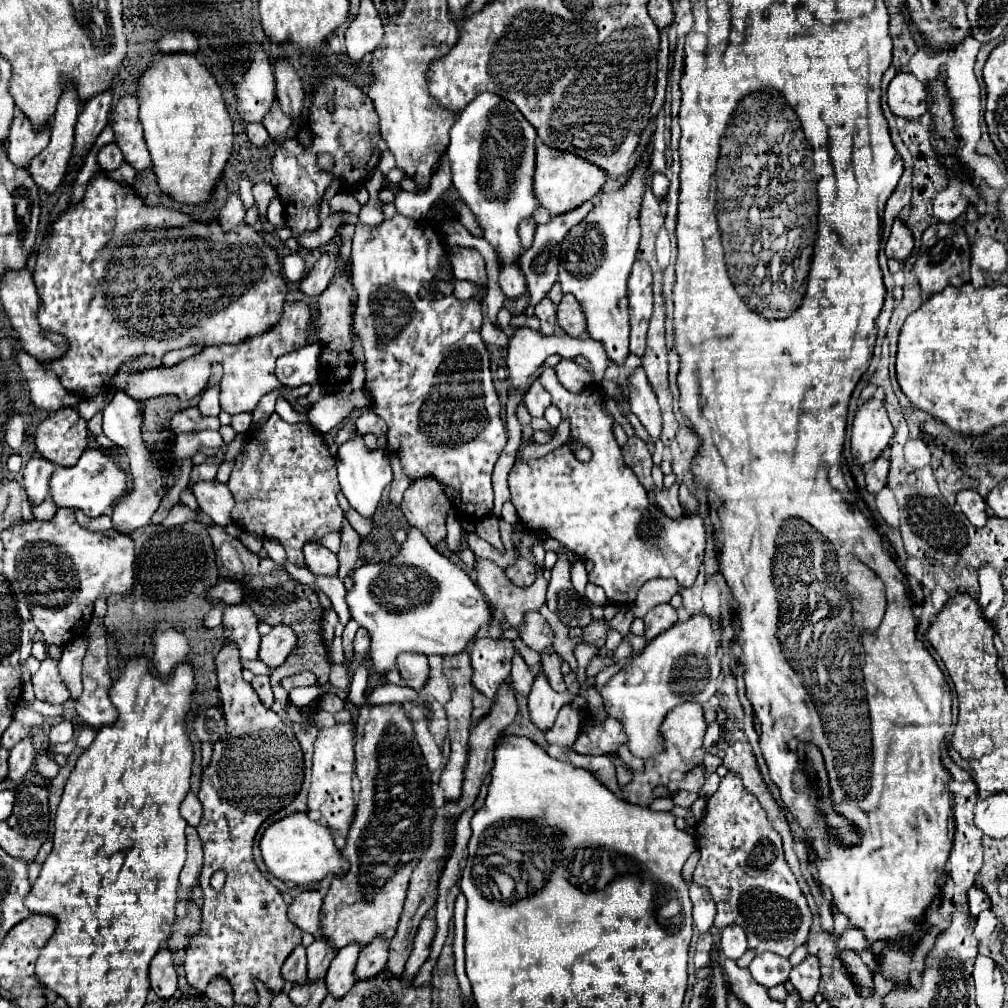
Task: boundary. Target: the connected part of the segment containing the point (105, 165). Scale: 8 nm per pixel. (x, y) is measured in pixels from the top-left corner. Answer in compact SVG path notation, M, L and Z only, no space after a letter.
M116 142L106 144L106 146L98 152L98 164L100 164L100 168L102 168L102 170L106 170L106 172L116 170L122 162L124 162L124 158L122 158L120 148L116 146Z

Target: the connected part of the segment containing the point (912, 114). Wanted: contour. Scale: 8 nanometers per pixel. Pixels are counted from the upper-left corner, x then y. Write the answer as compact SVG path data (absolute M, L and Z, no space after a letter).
M900 72L888 86L888 106L892 114L916 120L926 112L926 86L910 72Z

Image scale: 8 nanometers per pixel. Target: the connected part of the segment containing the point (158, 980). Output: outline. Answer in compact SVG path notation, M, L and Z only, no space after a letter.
M158 950L150 962L150 984L160 998L170 998L176 992L176 968L170 950Z

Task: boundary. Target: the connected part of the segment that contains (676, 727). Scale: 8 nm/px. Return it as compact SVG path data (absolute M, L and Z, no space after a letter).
M686 702L676 706L674 710L668 712L664 726L662 726L662 734L666 738L666 748L660 756L656 756L654 760L646 760L646 770L644 774L634 772L632 782L622 788L624 798L632 804L640 804L640 806L648 806L656 796L652 794L652 788L658 784L664 784L672 794L678 790L690 790L690 792L698 792L704 784L704 750L702 750L702 738L706 732L706 722L704 722L704 714L702 714L702 706L696 702Z

